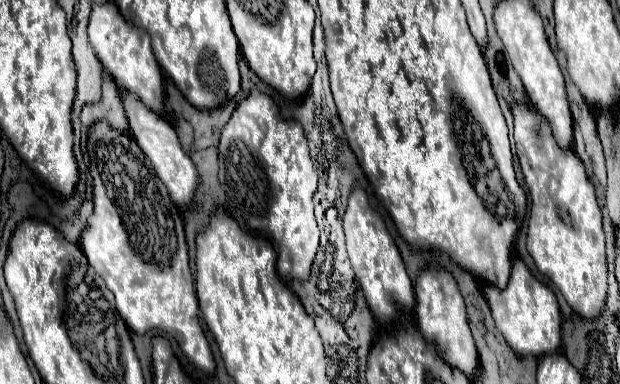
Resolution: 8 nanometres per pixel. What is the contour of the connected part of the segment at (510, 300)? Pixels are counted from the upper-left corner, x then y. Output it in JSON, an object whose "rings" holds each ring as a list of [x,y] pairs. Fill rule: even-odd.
{"rings":[[[522,259],[512,261],[512,275],[506,289],[496,287],[484,287],[484,297],[492,309],[496,327],[502,331],[506,343],[510,349],[524,357],[534,355],[542,357],[548,353],[556,353],[560,347],[560,307],[556,301],[556,295],[552,289],[544,283],[540,283],[530,269],[524,265]],[[558,327],[558,333],[556,333]]]}

